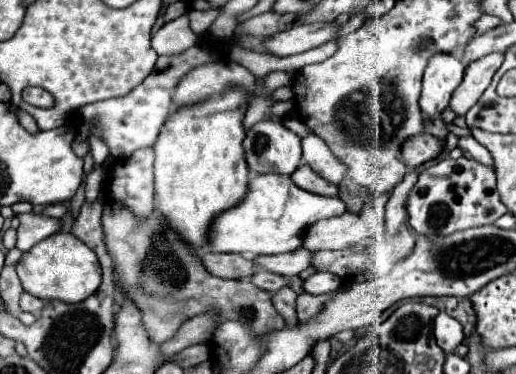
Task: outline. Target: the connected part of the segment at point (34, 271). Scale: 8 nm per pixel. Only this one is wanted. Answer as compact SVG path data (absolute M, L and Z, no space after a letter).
M54 233L36 243L30 251L22 253L16 263L16 273L26 293L42 301L62 303L80 303L82 299L88 299L98 289L102 277L96 253L72 233Z

